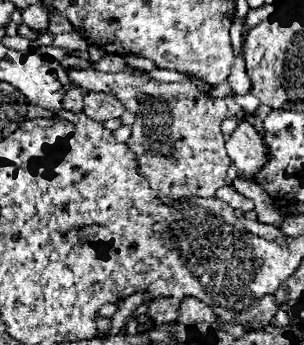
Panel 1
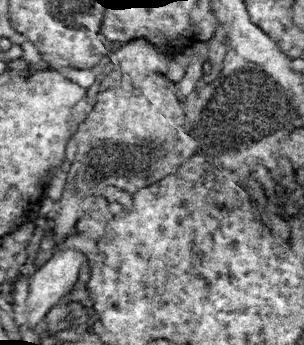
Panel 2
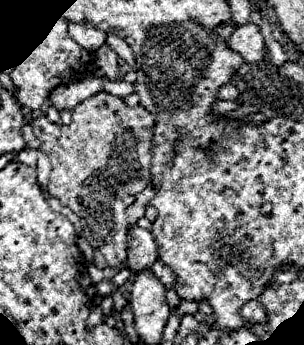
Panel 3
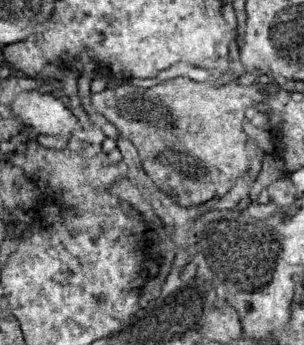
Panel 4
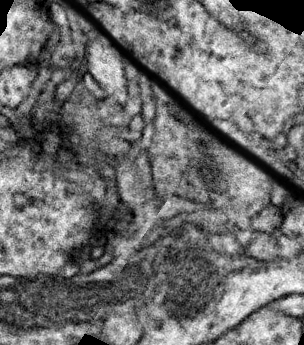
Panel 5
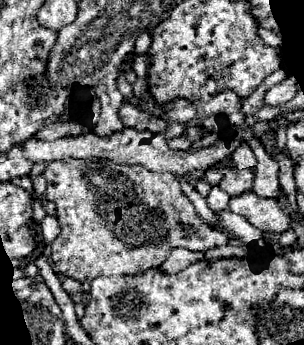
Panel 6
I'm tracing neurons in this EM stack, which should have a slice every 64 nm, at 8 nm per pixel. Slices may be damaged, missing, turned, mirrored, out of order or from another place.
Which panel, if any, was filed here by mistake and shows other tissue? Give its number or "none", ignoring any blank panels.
none

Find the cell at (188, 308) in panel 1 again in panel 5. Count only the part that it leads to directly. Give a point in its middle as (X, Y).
(123, 331)

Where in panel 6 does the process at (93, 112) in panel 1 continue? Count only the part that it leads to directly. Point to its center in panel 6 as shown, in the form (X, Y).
(236, 181)

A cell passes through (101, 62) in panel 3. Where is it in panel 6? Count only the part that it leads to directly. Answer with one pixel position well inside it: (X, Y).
(18, 165)

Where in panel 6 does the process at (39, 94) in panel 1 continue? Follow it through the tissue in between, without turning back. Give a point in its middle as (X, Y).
(262, 212)

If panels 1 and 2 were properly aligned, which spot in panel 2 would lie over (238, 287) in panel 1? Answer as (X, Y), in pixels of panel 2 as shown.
(262, 103)

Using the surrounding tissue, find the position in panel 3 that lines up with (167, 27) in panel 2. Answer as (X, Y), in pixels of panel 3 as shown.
(67, 61)

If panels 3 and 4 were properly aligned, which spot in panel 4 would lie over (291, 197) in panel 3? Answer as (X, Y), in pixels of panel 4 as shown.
(62, 283)

